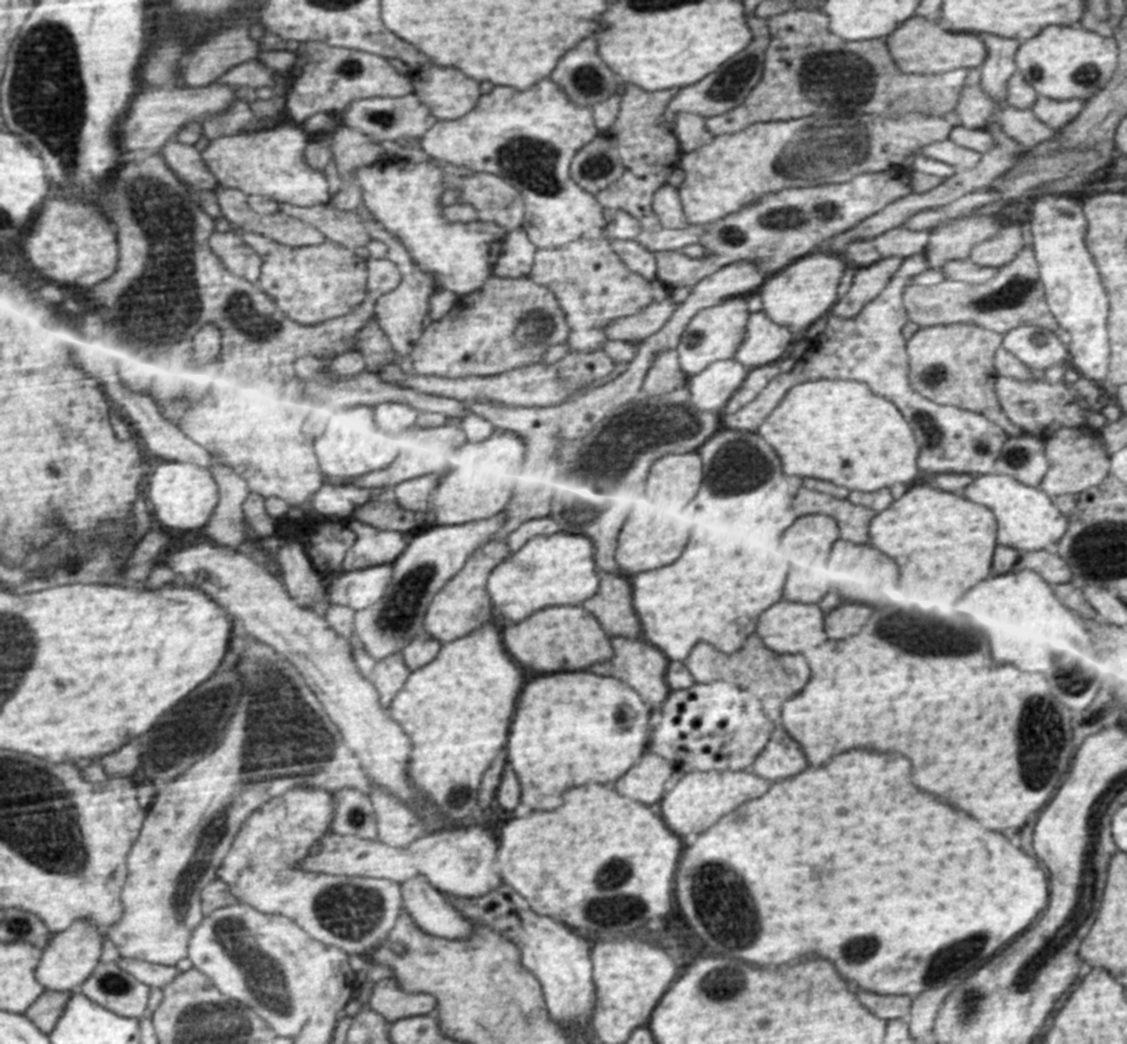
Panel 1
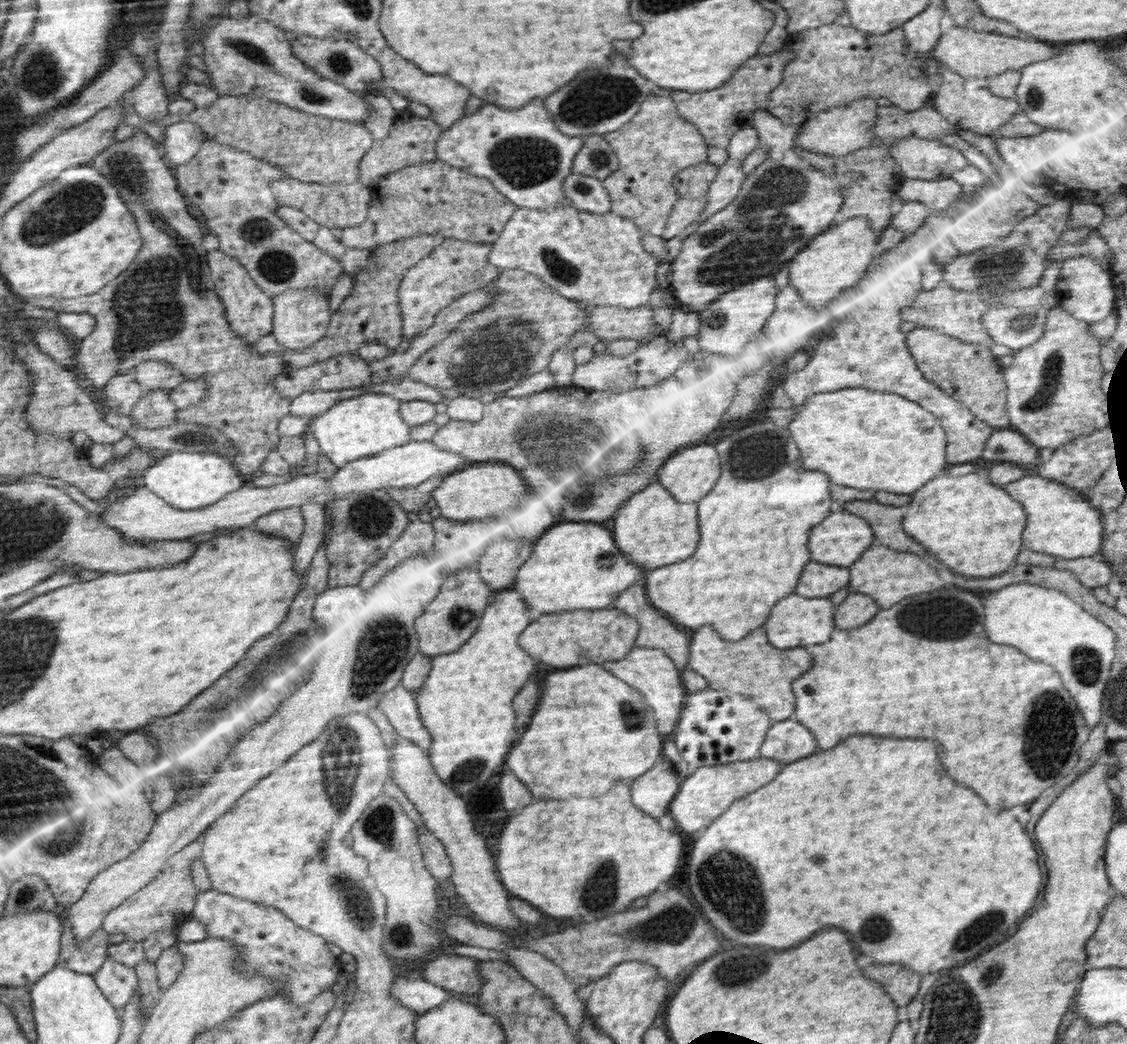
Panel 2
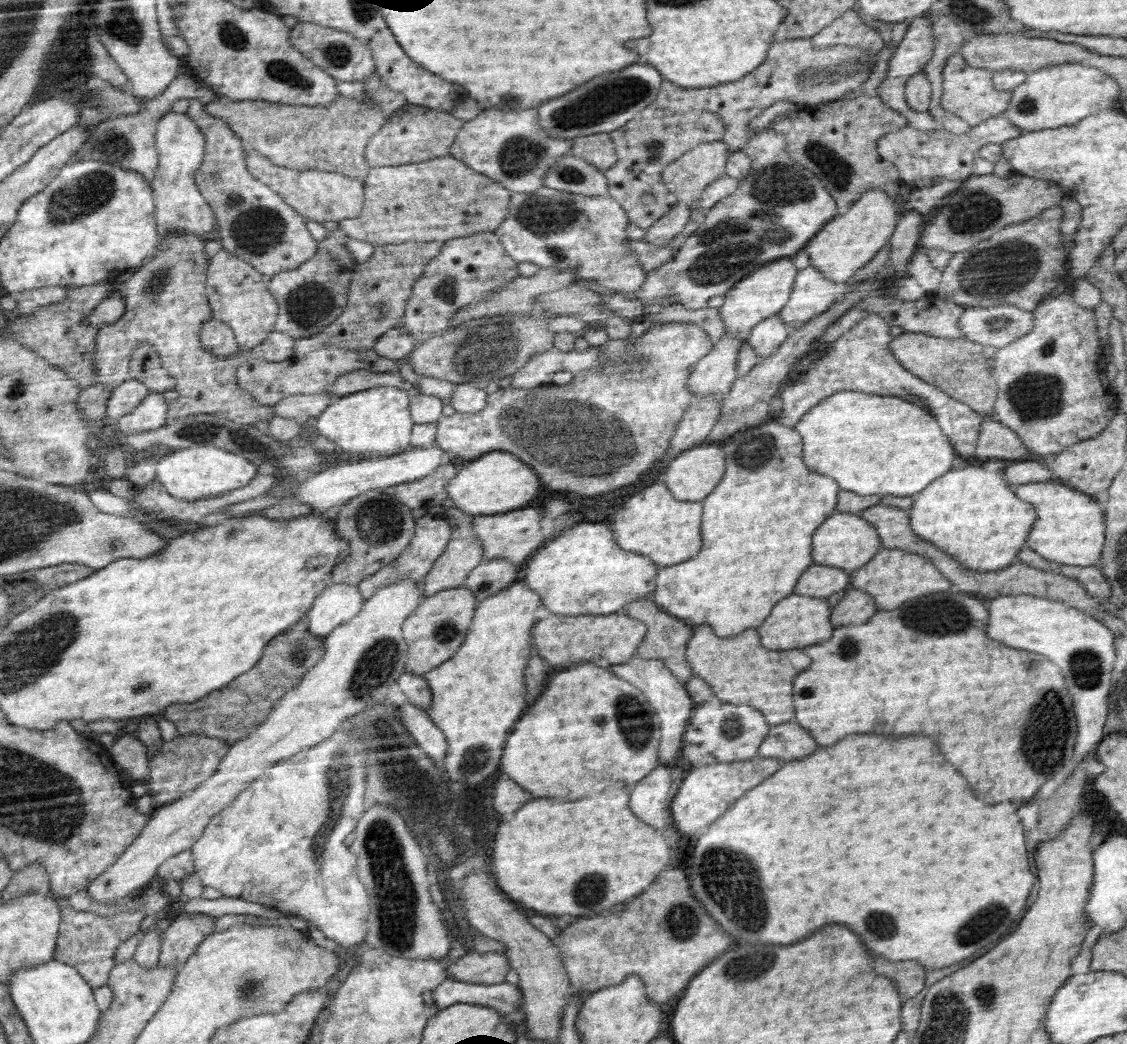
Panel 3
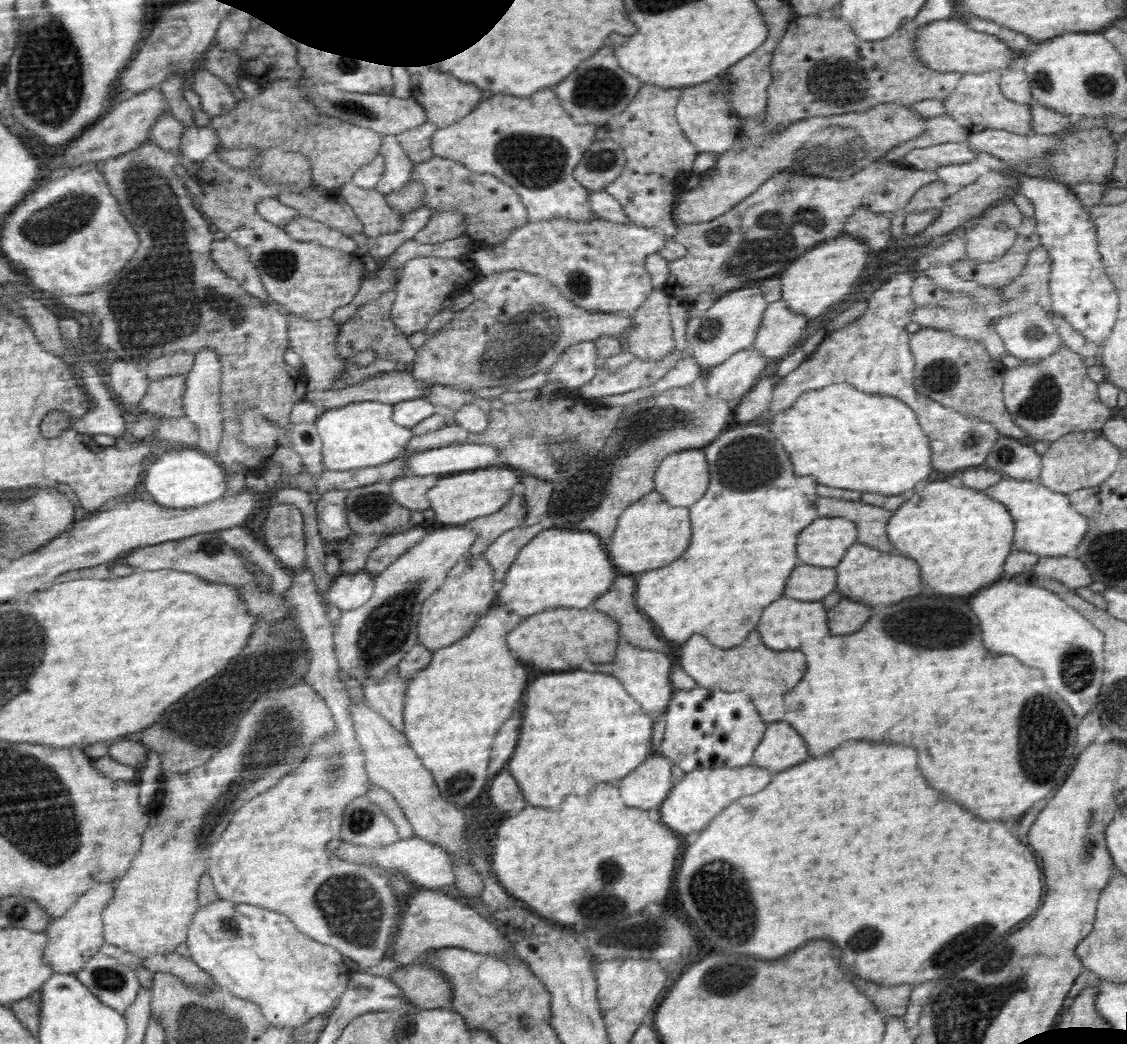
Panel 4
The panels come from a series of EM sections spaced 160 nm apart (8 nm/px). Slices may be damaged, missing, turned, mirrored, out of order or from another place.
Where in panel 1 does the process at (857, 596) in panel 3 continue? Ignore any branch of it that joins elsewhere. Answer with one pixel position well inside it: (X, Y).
(840, 623)

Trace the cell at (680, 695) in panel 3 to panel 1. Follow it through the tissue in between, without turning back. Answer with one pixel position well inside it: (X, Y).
(638, 664)

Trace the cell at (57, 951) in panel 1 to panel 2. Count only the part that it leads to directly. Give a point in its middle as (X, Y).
(368, 650)

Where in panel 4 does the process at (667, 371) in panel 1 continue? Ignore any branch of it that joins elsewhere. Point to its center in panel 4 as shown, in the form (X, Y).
(651, 338)

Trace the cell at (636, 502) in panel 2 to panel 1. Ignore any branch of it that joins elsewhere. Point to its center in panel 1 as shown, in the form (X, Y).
(657, 534)

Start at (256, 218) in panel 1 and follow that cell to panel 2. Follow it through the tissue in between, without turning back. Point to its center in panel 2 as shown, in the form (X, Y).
(435, 198)

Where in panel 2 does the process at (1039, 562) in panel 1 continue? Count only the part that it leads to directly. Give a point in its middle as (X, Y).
(1092, 571)

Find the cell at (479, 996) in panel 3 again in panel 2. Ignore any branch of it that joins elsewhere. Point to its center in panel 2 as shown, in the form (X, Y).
(419, 994)

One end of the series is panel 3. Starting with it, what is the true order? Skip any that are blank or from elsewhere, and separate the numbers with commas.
3, 2, 4, 1

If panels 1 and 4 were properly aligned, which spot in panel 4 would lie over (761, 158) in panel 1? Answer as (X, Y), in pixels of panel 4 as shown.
(765, 159)

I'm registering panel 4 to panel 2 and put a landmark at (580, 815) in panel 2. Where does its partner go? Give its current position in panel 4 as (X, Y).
(576, 818)

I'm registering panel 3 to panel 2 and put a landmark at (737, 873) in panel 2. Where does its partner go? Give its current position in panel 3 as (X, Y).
(733, 876)

